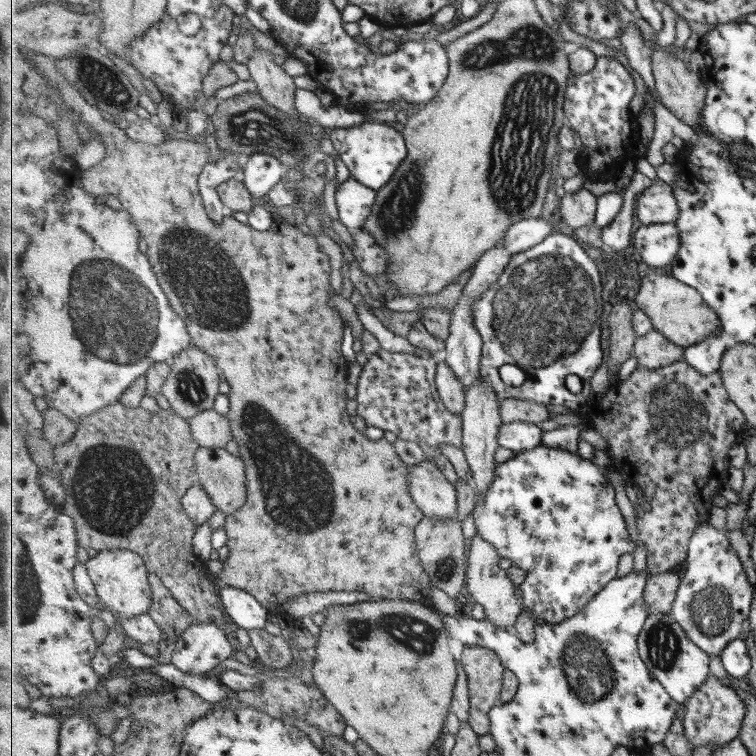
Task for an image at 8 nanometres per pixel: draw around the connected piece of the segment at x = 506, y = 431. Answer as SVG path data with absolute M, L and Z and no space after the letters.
M523 421L503 423L499 429L499 444L516 451L537 448L543 445L543 432L538 424Z

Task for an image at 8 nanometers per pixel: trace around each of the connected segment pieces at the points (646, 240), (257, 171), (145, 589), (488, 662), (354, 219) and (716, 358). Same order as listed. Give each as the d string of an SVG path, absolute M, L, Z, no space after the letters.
M677 223L642 225L636 230L633 245L643 262L657 270L667 270L681 248Z
M252 153L245 161L243 182L256 201L266 203L267 194L275 184L279 184L279 180L287 170L287 165L277 157L265 153Z
M129 550L101 551L85 563L88 576L91 578L98 598L107 604L113 615L120 618L134 618L148 614L152 608L152 584L147 560L137 552Z
M483 646L465 647L461 661L468 674L470 725L476 734L487 734L492 727L490 712L501 698L506 668L494 650Z
M350 177L337 185L336 208L340 222L349 228L362 228L369 219L378 191Z
M724 327L717 329L717 335L706 336L706 339L685 349L683 360L693 365L699 373L712 375L720 372L721 361L725 351L732 345L732 339Z

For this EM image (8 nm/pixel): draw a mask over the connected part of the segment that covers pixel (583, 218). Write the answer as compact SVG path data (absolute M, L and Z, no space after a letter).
M586 189L566 193L560 200L561 221L570 228L582 228L595 223L599 197Z

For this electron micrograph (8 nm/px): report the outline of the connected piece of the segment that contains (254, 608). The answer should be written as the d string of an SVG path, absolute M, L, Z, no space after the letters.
M226 584L221 589L221 600L231 621L238 628L263 629L267 621L273 619L257 598L246 590Z

